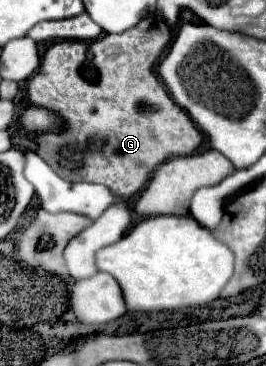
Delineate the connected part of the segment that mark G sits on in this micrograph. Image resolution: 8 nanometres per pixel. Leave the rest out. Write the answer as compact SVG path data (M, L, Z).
M155 19L149 29L145 29L143 21L141 21L135 29L127 29L127 31L117 33L117 35L103 35L101 39L91 41L91 43L85 43L85 41L59 41L59 43L53 43L47 49L47 53L43 55L43 63L41 63L39 71L29 79L29 85L27 85L27 93L29 93L31 105L45 107L45 109L57 113L57 117L63 121L63 129L59 133L43 133L43 135L39 135L39 139L37 139L37 143L39 143L37 153L41 155L41 159L47 161L67 181L99 183L99 185L109 187L109 191L113 195L117 193L119 197L127 197L129 199L129 197L133 197L137 191L141 191L147 185L147 181L149 181L151 173L155 171L155 167L161 165L165 159L175 157L175 155L189 155L189 153L193 153L203 143L203 133L195 127L195 123L189 119L189 115L169 97L165 85L161 83L161 79L155 73L155 65L157 65L159 57L165 53L169 43L171 43L171 29L169 29L169 25L163 19L159 19L159 21Z

